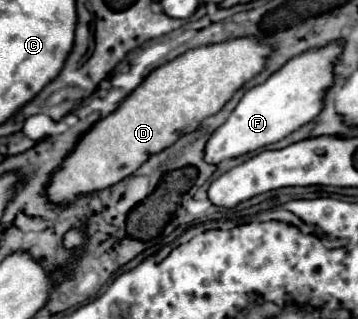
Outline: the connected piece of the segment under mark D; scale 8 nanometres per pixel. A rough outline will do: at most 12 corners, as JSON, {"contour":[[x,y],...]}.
{"contour":[[201,45],[99,119],[43,195],[133,175],[259,75],[273,47]]}

